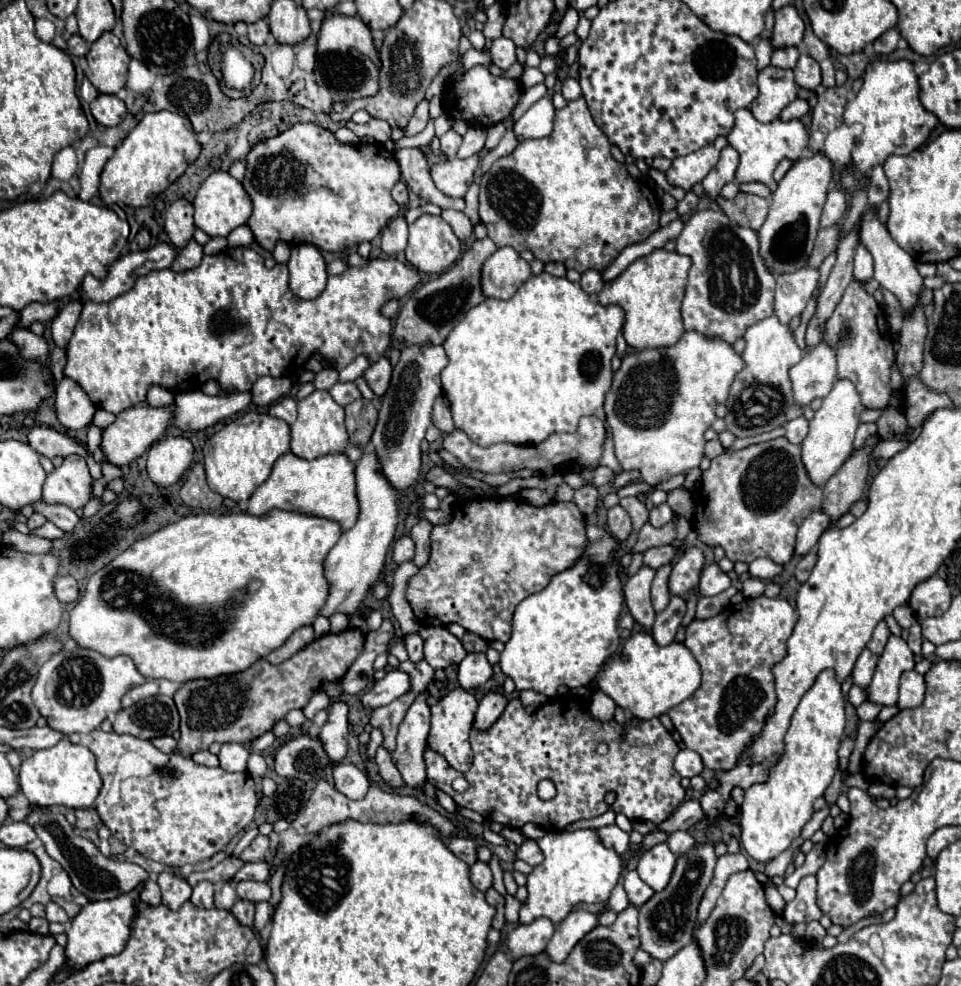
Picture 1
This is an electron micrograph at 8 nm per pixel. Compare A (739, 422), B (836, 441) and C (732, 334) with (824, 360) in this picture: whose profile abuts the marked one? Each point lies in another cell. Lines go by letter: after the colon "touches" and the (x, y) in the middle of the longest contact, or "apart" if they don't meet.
A: touches (790, 380)
B: touches (830, 390)
C: apart

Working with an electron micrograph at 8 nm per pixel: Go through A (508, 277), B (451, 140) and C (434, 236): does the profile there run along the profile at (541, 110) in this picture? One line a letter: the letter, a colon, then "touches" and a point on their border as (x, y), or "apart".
A: apart
B: apart
C: apart

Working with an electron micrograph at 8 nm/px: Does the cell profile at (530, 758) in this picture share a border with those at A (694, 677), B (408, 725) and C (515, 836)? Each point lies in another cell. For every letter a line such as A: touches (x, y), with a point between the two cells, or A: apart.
A: touches (643, 719)
B: touches (425, 764)
C: touches (512, 827)

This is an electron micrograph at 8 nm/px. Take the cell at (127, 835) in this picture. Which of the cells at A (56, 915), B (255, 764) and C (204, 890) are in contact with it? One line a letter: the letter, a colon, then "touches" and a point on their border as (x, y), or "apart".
A: apart
B: touches (253, 780)
C: apart

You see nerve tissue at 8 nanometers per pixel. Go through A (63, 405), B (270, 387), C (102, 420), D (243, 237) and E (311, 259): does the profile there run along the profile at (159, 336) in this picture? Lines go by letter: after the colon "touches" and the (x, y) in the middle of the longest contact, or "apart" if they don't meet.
A: touches (82, 389)
B: touches (268, 375)
C: touches (106, 410)
D: touches (238, 246)
E: touches (297, 295)

